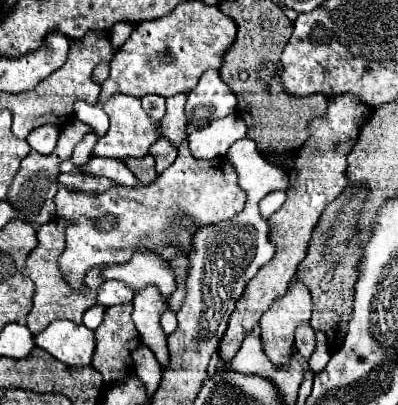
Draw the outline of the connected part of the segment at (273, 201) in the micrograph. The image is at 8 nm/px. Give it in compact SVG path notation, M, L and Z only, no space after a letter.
M274 191L272 193L269 193L262 199L262 201L260 201L260 215L262 215L264 219L268 219L270 215L280 209L285 199L285 191Z

